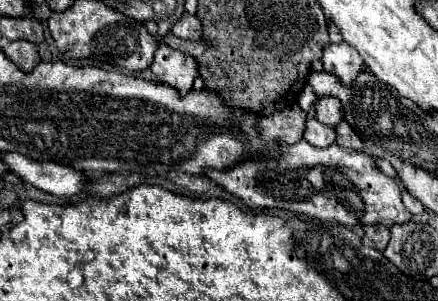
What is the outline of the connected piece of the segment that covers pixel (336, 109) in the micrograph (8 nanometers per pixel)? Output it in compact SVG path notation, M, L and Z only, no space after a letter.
M318 97L316 101L316 119L328 127L336 127L344 119L344 109L340 99Z

